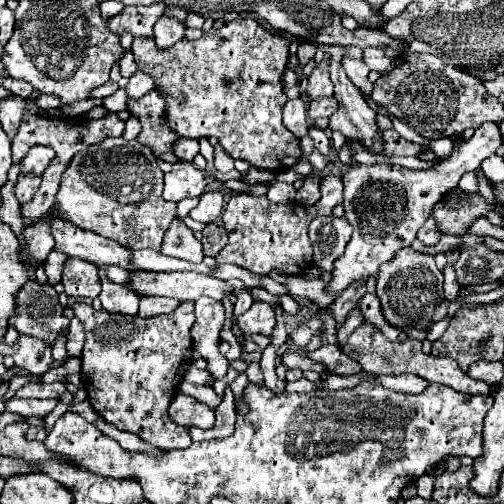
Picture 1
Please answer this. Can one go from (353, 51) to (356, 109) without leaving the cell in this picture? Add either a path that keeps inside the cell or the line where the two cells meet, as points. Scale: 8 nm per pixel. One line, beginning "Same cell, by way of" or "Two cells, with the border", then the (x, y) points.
Two cells, with the border (344, 48), (343, 58), (341, 59), (344, 70), (348, 78), (352, 80), (360, 89), (360, 92), (363, 92), (363, 95), (367, 98)

